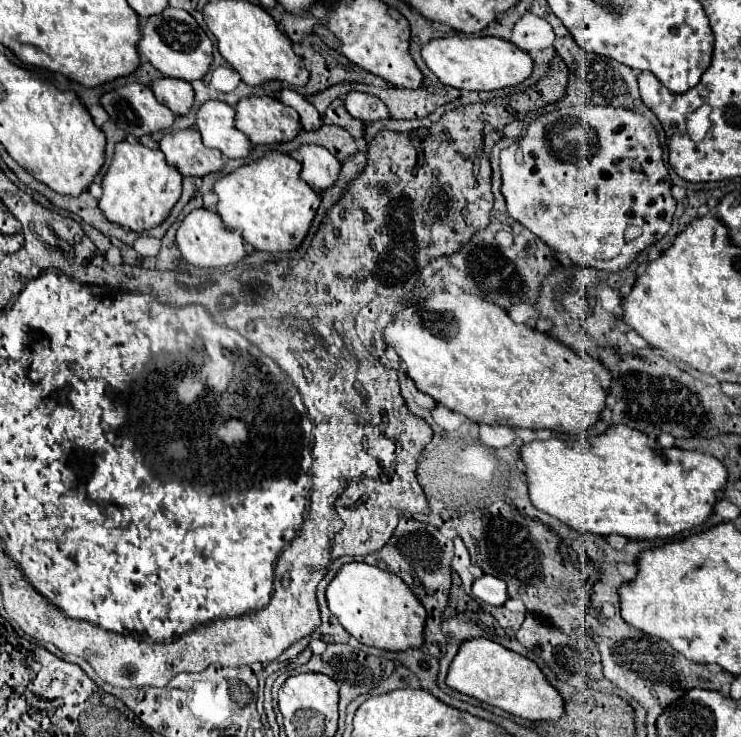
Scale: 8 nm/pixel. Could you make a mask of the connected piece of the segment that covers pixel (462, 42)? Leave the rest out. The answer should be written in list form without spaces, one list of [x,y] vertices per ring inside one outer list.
[[[499,37],[433,39],[421,49],[421,57],[443,85],[467,91],[493,91],[519,85],[533,71],[533,59],[513,43]]]

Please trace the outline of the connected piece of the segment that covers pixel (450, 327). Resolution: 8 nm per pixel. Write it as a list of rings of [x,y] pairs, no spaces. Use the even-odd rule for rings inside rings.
[[[449,291],[431,293],[421,303],[395,315],[383,329],[383,341],[405,363],[405,371],[419,391],[431,395],[447,409],[463,413],[473,423],[583,433],[599,419],[605,407],[605,391],[609,389],[611,375],[599,361],[577,355],[547,333],[511,321],[505,309],[477,295],[451,295]]]

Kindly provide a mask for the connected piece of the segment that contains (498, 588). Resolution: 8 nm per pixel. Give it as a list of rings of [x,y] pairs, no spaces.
[[[483,575],[481,579],[473,581],[473,595],[489,605],[499,607],[507,601],[507,585],[493,575]]]

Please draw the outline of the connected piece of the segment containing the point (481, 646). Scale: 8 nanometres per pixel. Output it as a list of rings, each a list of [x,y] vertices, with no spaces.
[[[483,637],[465,639],[459,645],[445,683],[459,693],[475,697],[487,705],[499,707],[529,721],[559,719],[563,715],[563,697],[547,683],[545,675],[533,661]]]

